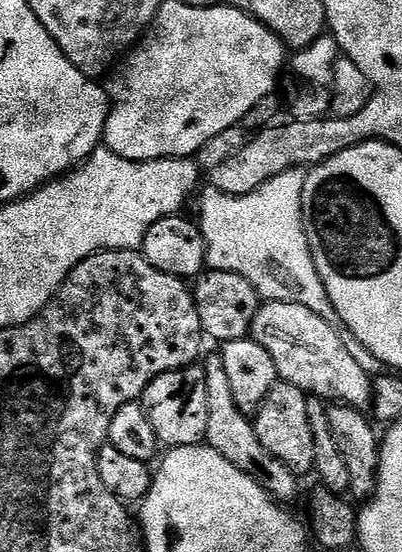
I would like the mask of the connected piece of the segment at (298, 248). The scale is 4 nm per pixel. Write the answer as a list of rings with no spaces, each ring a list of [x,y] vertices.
[[[303,170],[283,171],[249,195],[224,195],[205,190],[198,226],[208,250],[207,266],[213,271],[238,273],[254,285],[261,300],[306,305],[331,327],[341,326],[338,313],[318,277],[312,260],[302,209]]]

